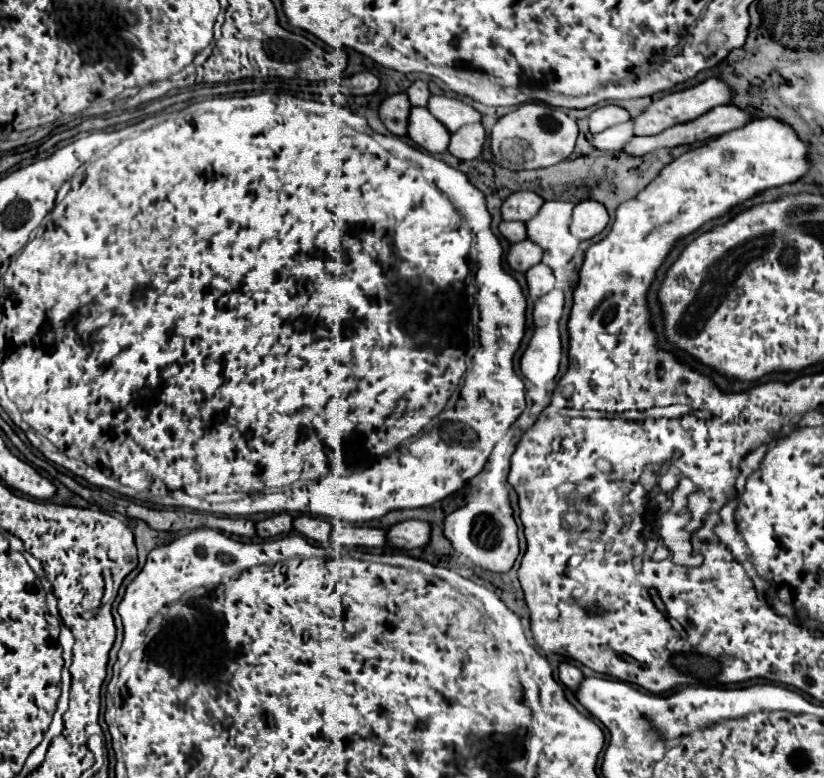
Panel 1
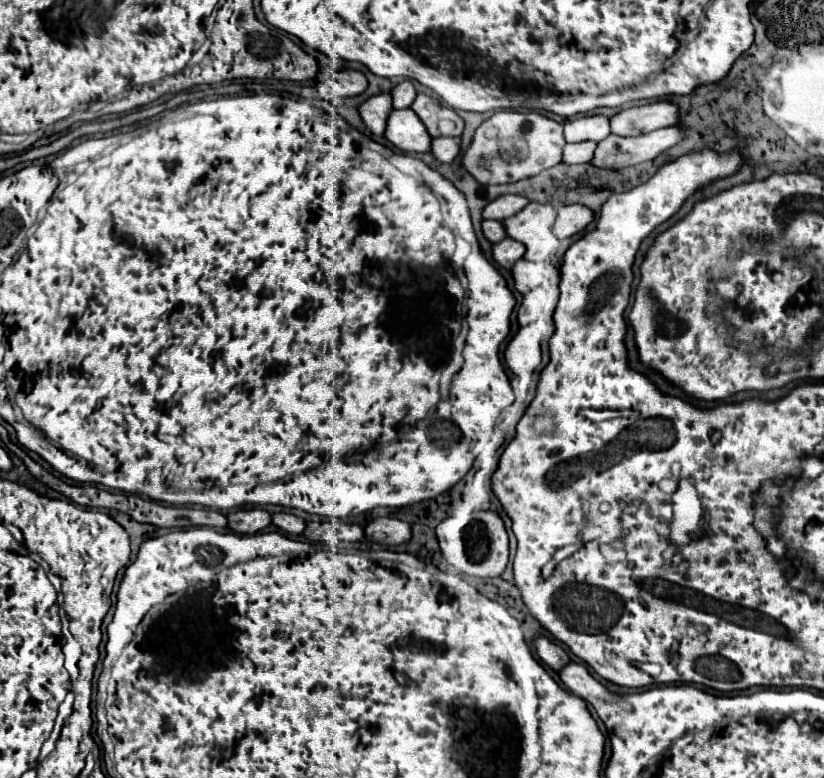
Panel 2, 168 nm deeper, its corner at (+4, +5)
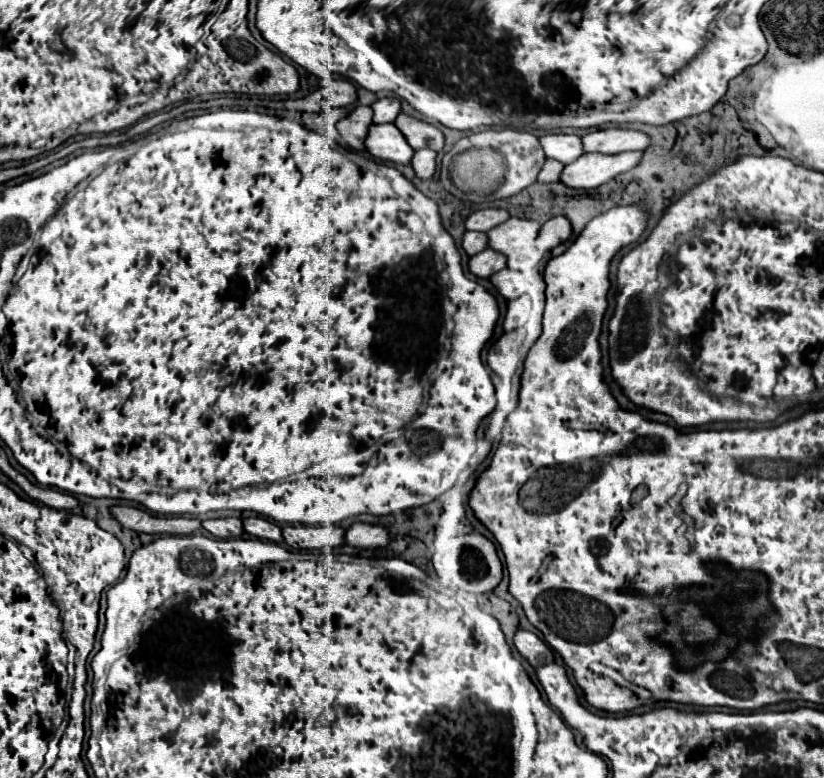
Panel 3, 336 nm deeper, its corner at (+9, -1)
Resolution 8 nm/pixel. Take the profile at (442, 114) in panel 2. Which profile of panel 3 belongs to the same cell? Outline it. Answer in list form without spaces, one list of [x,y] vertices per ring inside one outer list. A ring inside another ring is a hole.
[[[399,114],[397,120],[395,120],[395,126],[401,130],[401,134],[405,136],[405,140],[409,142],[409,146],[413,150],[421,150],[421,148],[429,148],[429,150],[435,150],[435,152],[443,150],[445,138],[443,138],[439,128],[435,128],[427,122],[415,120],[407,114]]]

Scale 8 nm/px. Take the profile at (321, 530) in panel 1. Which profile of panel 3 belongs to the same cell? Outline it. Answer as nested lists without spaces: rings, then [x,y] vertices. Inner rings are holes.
[[[245,518],[243,520],[243,530],[249,534],[249,536],[255,536],[259,540],[269,540],[269,542],[275,542],[275,544],[281,544],[283,538],[281,538],[281,528],[265,518]]]

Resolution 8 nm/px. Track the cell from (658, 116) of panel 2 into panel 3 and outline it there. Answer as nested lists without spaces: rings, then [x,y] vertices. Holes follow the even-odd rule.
[[[597,130],[591,134],[585,134],[581,138],[583,152],[601,152],[601,154],[621,154],[621,152],[633,152],[647,148],[647,134],[637,130]]]

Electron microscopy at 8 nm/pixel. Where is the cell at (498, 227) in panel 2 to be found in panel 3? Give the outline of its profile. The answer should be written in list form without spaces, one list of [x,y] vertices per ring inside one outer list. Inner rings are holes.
[[[465,232],[465,234],[463,234],[461,248],[463,248],[469,256],[479,254],[479,252],[483,252],[483,248],[487,248],[487,236],[485,236],[483,232]]]

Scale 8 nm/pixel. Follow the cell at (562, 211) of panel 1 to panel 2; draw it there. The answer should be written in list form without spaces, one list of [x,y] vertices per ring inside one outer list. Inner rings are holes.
[[[530,202],[516,216],[504,220],[504,226],[510,238],[526,246],[524,258],[540,262],[550,258],[560,246],[560,240],[552,232],[554,220],[556,220],[556,208],[552,204]]]

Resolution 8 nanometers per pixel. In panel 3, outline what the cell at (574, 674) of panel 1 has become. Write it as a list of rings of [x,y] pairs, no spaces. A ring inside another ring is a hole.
[[[519,628],[513,636],[513,646],[517,652],[531,664],[531,666],[543,666],[553,662],[553,652],[551,648],[533,632]]]

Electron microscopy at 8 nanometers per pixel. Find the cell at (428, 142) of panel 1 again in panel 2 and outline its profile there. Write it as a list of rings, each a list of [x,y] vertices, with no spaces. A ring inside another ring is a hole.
[[[412,108],[390,112],[386,138],[402,152],[428,152],[432,146],[432,136]]]

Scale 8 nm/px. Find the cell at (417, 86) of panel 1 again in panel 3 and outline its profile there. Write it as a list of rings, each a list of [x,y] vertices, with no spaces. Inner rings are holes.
[[[381,98],[373,106],[373,124],[393,122],[401,112],[401,102],[397,98]]]

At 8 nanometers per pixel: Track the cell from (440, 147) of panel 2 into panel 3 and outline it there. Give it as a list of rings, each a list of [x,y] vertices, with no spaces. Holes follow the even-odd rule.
[[[419,150],[411,158],[411,168],[415,170],[415,176],[421,180],[427,180],[435,174],[435,158],[437,152],[433,150]]]

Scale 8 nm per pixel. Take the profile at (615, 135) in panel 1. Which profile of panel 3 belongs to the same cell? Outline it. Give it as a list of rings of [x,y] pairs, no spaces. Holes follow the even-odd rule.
[[[547,160],[541,168],[541,172],[537,174],[537,182],[557,182],[559,180],[559,170],[563,170],[563,164],[561,162],[555,162],[555,160]]]

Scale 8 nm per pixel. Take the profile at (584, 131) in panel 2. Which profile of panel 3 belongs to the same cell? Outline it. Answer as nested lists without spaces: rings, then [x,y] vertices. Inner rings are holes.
[[[547,134],[541,136],[539,142],[543,146],[545,158],[557,160],[561,164],[569,164],[583,154],[581,138],[575,134]]]

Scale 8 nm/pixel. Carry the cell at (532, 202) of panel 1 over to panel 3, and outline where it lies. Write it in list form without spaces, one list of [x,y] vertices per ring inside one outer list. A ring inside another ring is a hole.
[[[483,208],[473,212],[467,220],[465,220],[465,228],[467,230],[475,230],[475,232],[487,232],[495,226],[499,226],[501,222],[505,222],[509,218],[507,210],[501,208]]]

